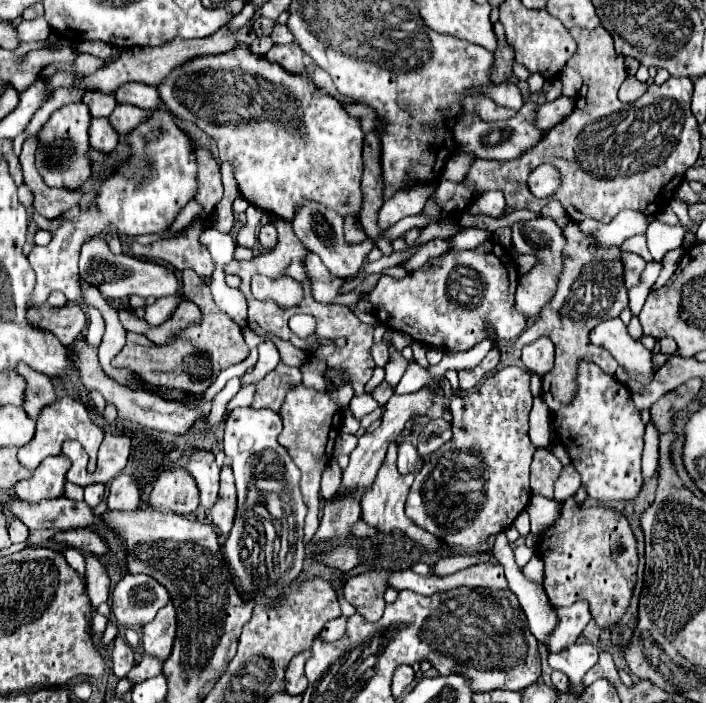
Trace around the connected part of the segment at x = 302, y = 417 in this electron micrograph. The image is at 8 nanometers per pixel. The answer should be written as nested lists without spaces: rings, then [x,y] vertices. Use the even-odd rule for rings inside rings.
[[[296,384],[296,388],[292,388],[286,394],[286,400],[280,408],[282,420],[284,420],[284,430],[278,436],[278,442],[288,450],[288,454],[292,456],[292,460],[296,462],[296,466],[302,470],[302,494],[304,500],[308,504],[308,516],[306,516],[306,524],[304,524],[304,534],[306,540],[312,540],[312,536],[318,530],[320,524],[320,506],[322,506],[322,496],[320,496],[320,476],[326,468],[326,464],[332,458],[332,450],[334,450],[334,442],[338,438],[338,430],[342,424],[342,412],[336,404],[332,404],[328,394],[322,394],[318,390],[306,388],[304,384]]]

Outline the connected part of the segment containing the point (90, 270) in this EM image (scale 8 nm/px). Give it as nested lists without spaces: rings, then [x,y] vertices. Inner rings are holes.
[[[100,236],[94,238],[94,240],[90,240],[90,242],[86,242],[82,246],[80,276],[88,284],[96,286],[102,292],[102,296],[106,296],[106,298],[120,298],[120,300],[130,298],[132,294],[138,294],[142,298],[148,298],[148,296],[162,298],[162,296],[174,296],[174,294],[178,294],[182,290],[182,282],[166,266],[150,262],[150,260],[134,258],[134,256],[130,256],[126,252],[114,256],[108,250],[108,244]]]

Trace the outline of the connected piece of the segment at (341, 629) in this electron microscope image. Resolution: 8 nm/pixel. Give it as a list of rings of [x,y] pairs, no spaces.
[[[340,616],[326,623],[324,628],[319,633],[320,638],[325,641],[338,640],[345,632],[347,620],[347,617]]]

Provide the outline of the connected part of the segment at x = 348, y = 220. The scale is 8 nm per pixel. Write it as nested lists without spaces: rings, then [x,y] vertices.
[[[348,214],[344,218],[344,236],[346,236],[348,244],[360,244],[360,242],[368,240],[368,234],[364,232],[360,218],[356,214]]]

